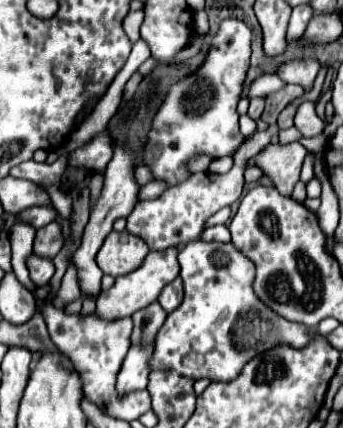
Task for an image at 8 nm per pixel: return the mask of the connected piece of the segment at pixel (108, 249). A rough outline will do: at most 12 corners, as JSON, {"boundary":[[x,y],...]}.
{"boundary":[[110,232],[96,256],[104,274],[124,276],[148,254],[142,238]]}

